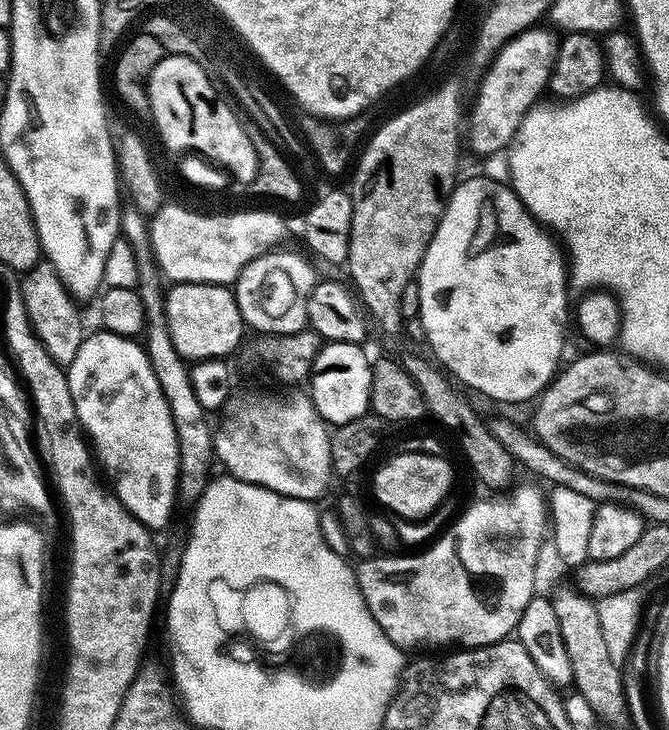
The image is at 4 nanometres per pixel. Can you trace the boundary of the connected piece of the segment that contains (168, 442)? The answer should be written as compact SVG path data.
M107 330L99 331L93 336L92 333L85 335L82 346L78 346L78 354L74 354L74 362L66 365L70 398L73 399L80 427L94 449L99 467L103 471L105 468L112 479L111 491L145 528L164 528L172 516L172 507L178 504L176 483L180 477L180 455L174 418L143 347L135 339Z

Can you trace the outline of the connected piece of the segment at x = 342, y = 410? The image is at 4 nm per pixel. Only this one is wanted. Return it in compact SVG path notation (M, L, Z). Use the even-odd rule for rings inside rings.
M325 343L312 363L310 373L310 399L318 414L329 425L337 426L349 423L369 411L370 382L372 381L372 365L370 356L359 344Z

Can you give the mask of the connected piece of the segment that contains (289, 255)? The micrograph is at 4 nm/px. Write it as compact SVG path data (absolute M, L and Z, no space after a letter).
M273 250L254 258L254 262L250 262L242 270L234 285L234 291L238 310L249 329L257 328L260 334L289 336L308 328L306 302L318 282L318 278L310 278L310 274L318 272L298 253L280 251Z

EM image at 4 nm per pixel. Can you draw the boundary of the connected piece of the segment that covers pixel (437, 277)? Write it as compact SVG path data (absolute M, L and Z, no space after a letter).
M472 176L469 180L461 179L457 183L448 200L446 210L438 222L438 230L434 230L434 238L420 263L418 283L420 285L418 319L424 328L424 340L432 347L432 352L436 355L435 363L453 381L459 382L465 389L473 388L474 391L481 392L492 400L501 400L504 404L520 404L523 400L535 401L540 393L552 383L561 367L560 355L564 352L564 327L570 324L570 304L568 308L570 284L566 279L566 256L558 247L557 241L524 209L524 204L507 183L499 184L488 176Z

